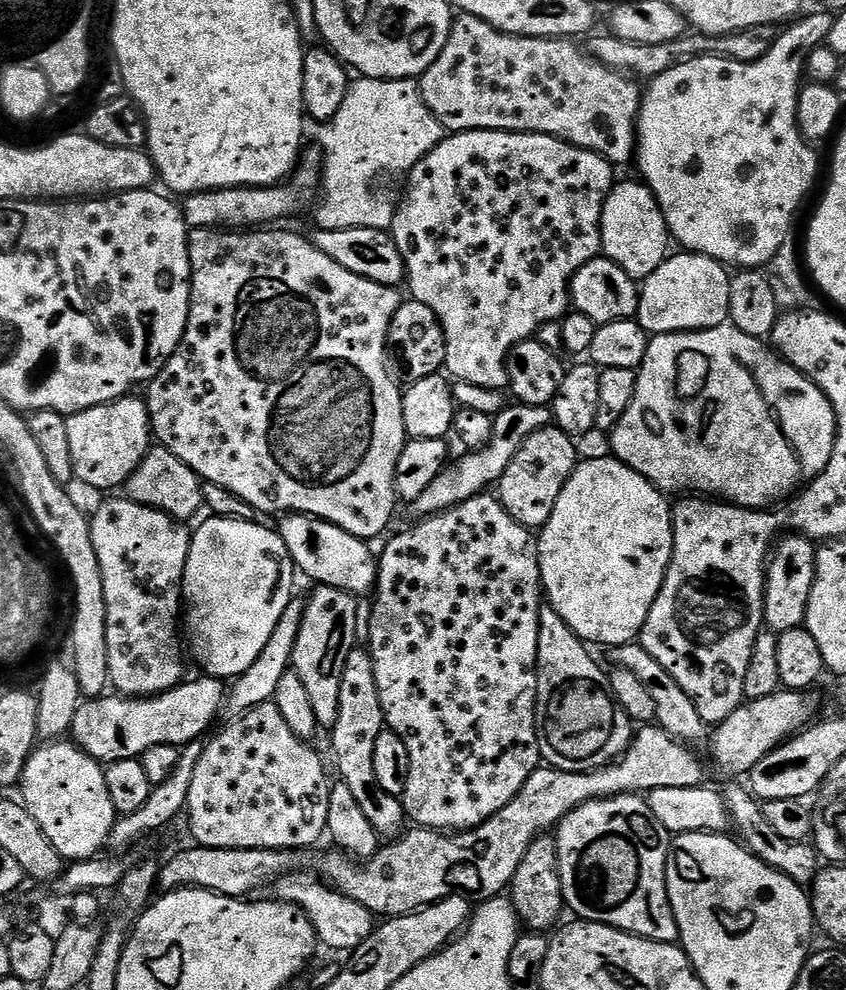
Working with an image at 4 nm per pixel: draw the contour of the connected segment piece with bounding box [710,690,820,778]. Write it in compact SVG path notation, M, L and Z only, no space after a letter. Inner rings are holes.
M781 690L770 694L770 698L758 698L741 704L738 710L734 710L734 714L730 714L730 718L715 725L711 733L713 762L732 776L747 777L755 764L766 758L766 754L779 748L785 740L799 733L809 723L808 715L815 710L819 700L816 690Z

